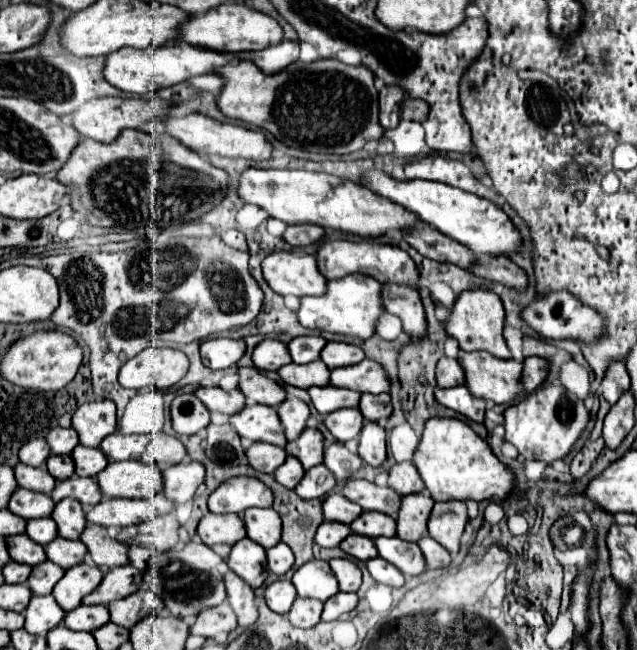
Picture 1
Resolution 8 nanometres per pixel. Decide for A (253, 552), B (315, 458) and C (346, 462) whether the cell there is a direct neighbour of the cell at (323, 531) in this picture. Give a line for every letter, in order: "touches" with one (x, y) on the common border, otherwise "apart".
A: apart
B: apart
C: apart

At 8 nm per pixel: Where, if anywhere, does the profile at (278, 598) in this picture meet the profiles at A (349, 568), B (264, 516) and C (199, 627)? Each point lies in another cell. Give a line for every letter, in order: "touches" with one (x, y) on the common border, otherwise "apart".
A: apart
B: apart
C: apart

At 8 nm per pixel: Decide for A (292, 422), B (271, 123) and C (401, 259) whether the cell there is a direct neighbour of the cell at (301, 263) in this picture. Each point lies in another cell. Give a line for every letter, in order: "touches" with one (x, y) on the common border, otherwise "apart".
A: apart
B: apart
C: touches (319, 270)

